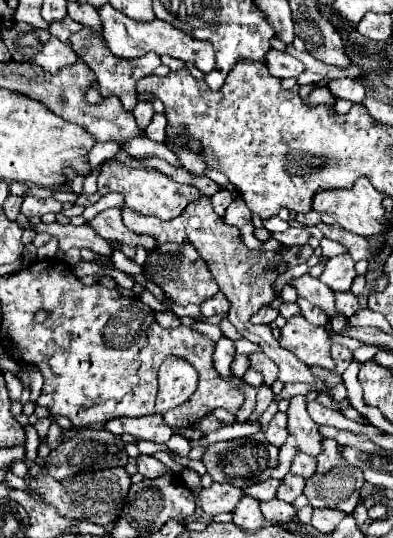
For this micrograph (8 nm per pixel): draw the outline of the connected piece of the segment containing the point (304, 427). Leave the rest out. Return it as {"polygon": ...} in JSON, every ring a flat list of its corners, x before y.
{"polygon":[[296,395,288,399,288,431,296,437,298,441,298,449,302,453,308,453,312,457,316,457,322,451,322,435,320,435,320,427,310,419,308,411,306,411,306,397,304,395]]}

